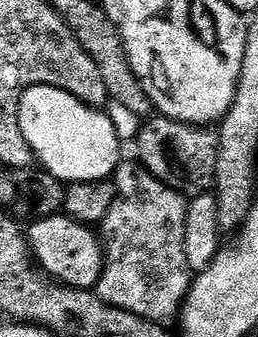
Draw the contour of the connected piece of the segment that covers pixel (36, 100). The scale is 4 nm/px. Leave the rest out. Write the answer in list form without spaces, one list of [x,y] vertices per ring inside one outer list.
[[[33,86],[22,93],[20,132],[24,132],[37,165],[63,184],[101,182],[118,169],[120,143],[108,114],[84,104],[61,86]]]

